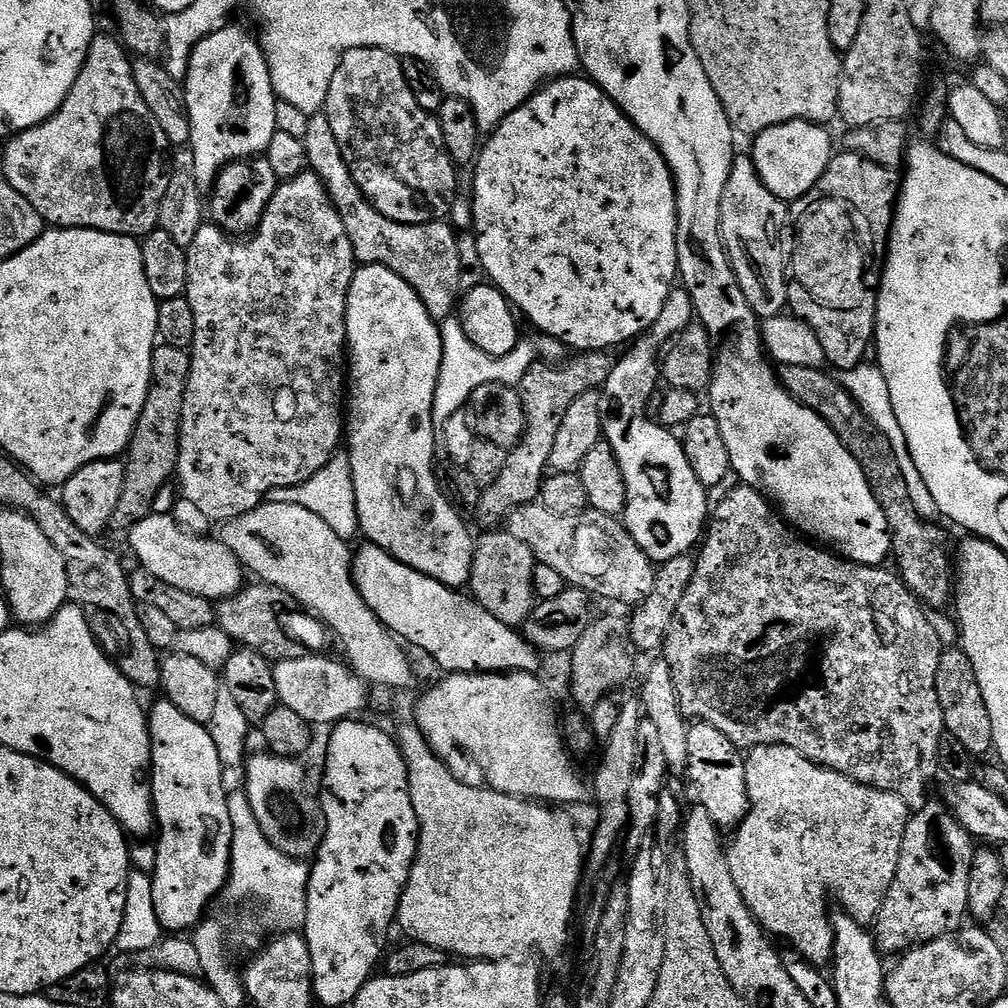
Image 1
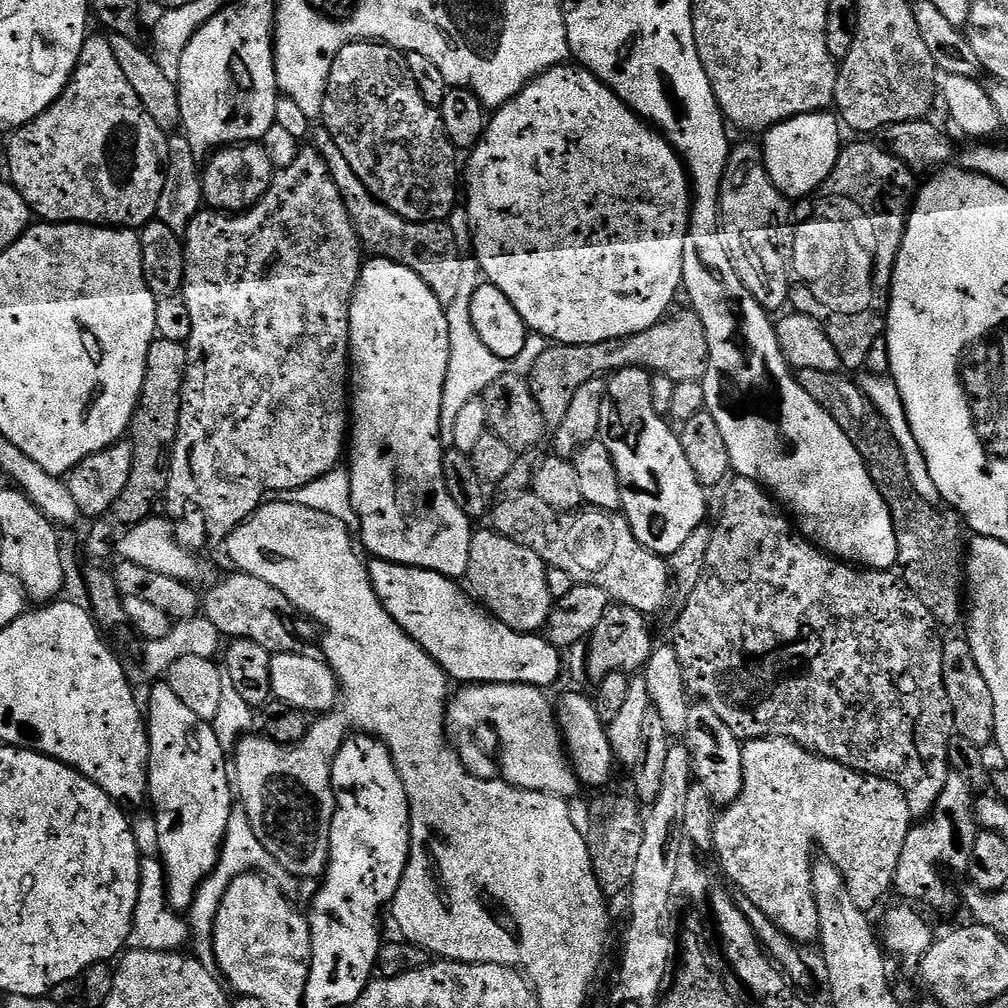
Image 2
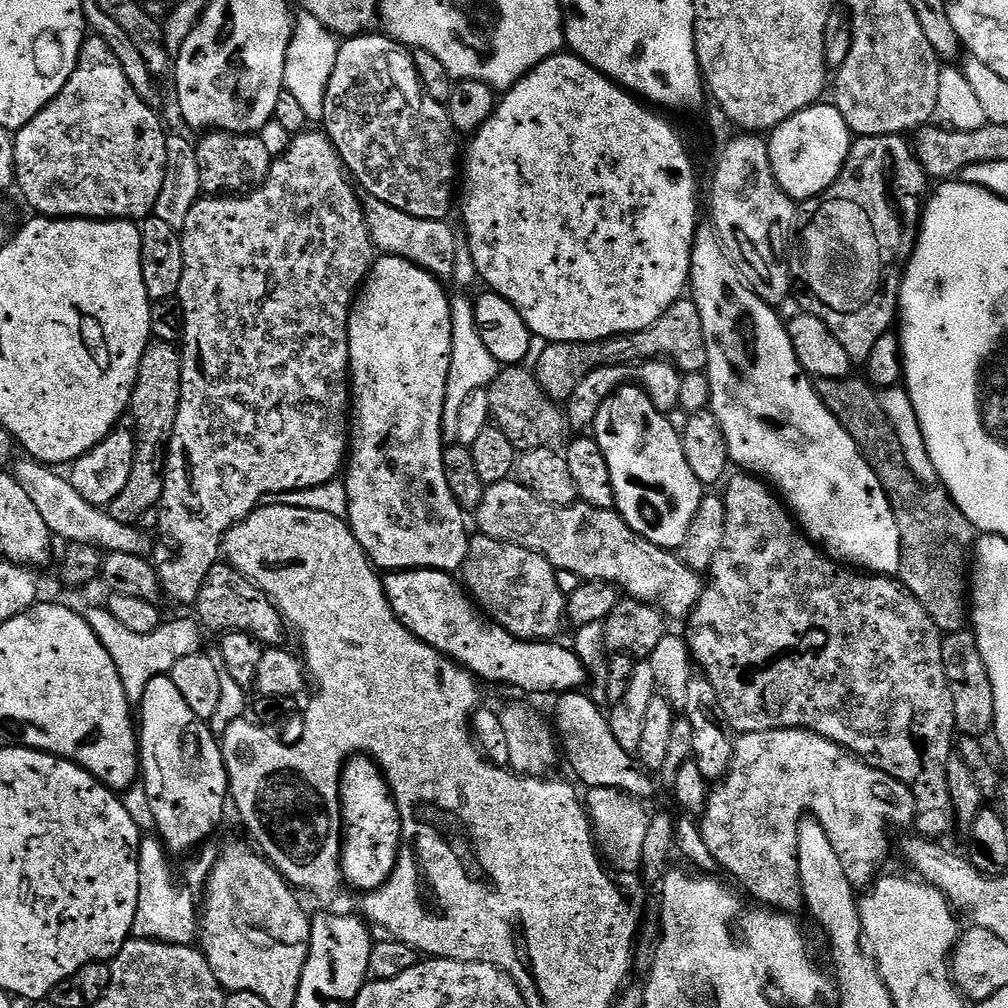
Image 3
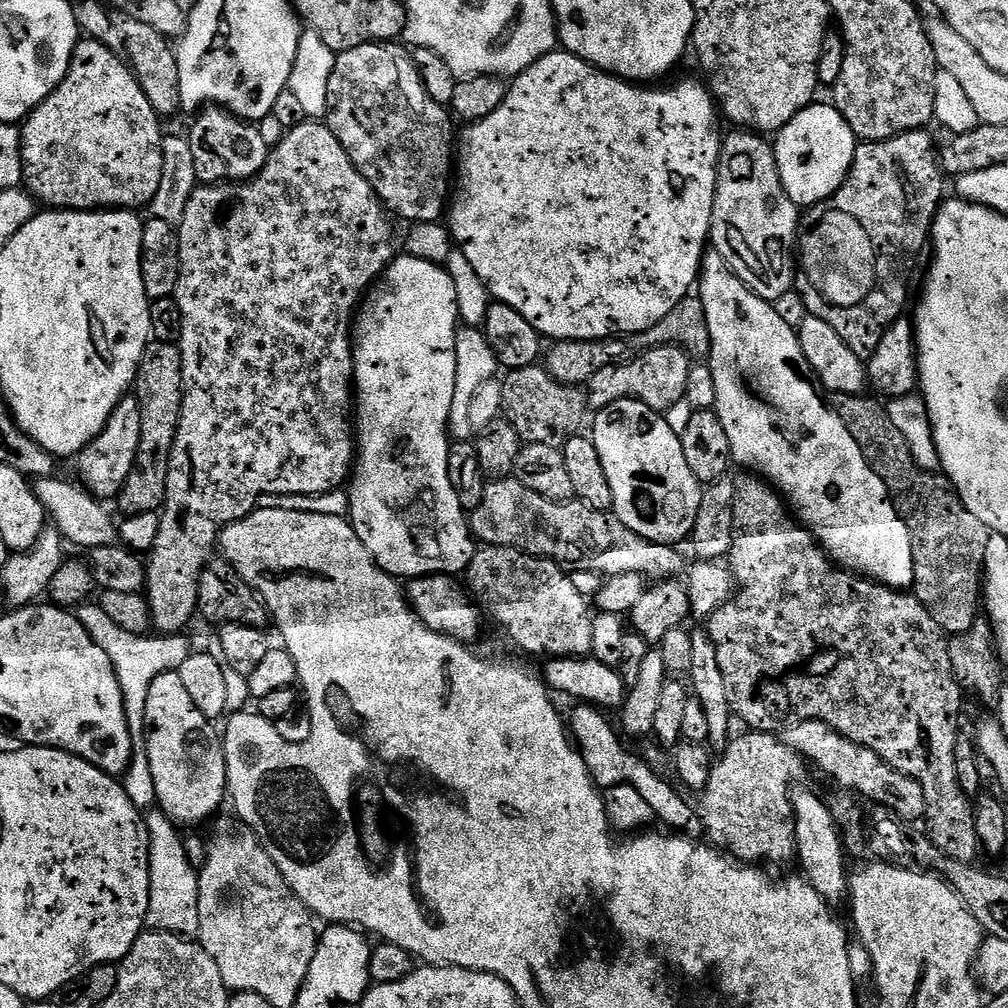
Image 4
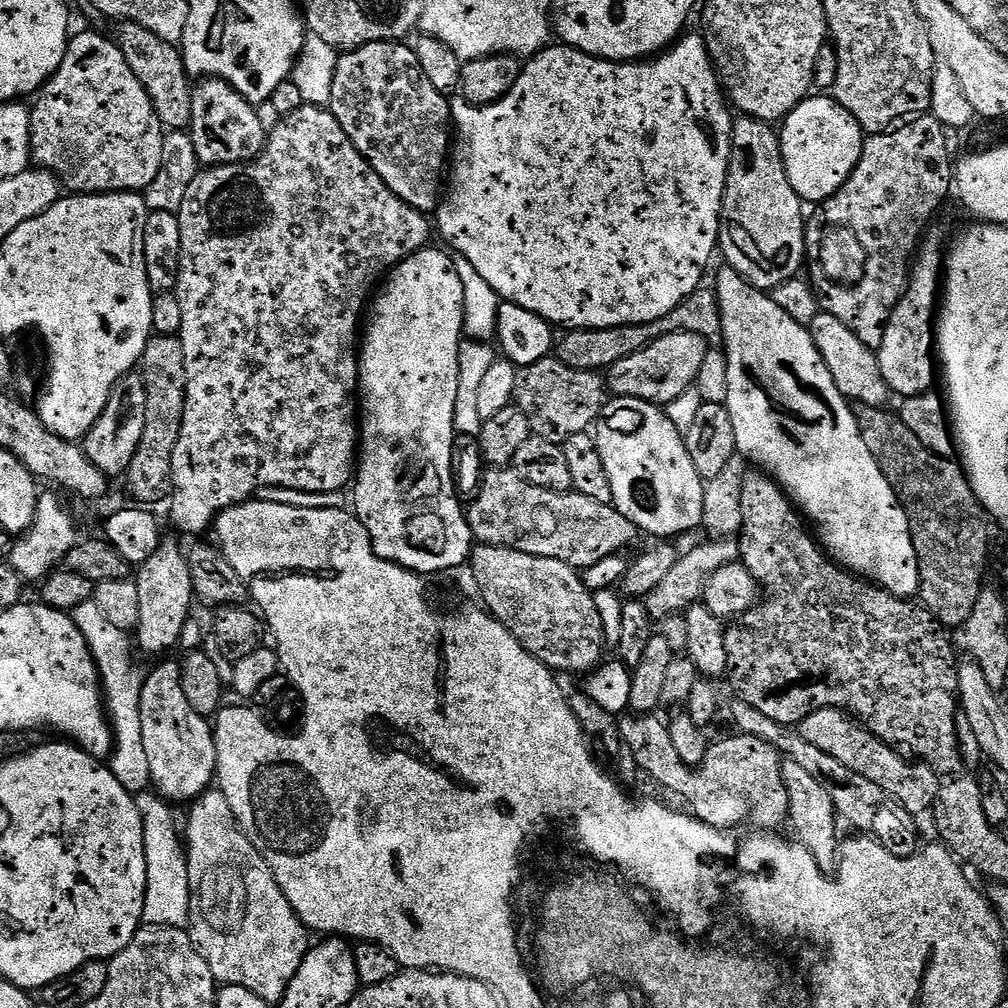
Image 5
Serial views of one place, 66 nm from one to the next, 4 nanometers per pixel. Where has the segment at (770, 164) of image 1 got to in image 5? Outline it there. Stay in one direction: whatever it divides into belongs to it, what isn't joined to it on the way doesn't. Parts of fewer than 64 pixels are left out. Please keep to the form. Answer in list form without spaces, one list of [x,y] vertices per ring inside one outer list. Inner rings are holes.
[[[816,95],[801,102],[789,116],[784,117],[778,128],[780,149],[790,186],[794,186],[801,201],[809,205],[812,203],[812,206],[830,199],[848,181],[866,139],[860,123],[846,109],[841,108],[835,99],[828,97],[827,100],[824,97],[827,95]]]

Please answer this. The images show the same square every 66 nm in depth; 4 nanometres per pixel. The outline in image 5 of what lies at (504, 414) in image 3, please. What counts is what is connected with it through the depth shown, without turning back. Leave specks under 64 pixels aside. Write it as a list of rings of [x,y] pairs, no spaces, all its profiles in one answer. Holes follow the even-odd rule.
[[[539,360],[519,369],[516,374],[515,407],[526,414],[532,435],[563,445],[566,438],[589,431],[600,417],[606,403],[606,380],[599,371],[571,368],[561,360]]]

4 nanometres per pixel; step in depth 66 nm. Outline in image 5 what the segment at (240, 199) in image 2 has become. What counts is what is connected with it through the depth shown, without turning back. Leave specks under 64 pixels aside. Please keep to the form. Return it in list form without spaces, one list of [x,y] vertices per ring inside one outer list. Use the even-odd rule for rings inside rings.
[[[204,78],[192,88],[192,121],[187,131],[194,142],[194,154],[204,166],[242,164],[256,159],[266,139],[266,127],[260,121],[257,105],[250,103],[234,86],[224,80]]]

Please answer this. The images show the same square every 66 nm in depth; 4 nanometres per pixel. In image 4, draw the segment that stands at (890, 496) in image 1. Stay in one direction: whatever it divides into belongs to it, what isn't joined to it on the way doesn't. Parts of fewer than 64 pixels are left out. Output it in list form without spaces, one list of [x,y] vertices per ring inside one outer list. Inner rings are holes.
[[[868,394],[841,395],[838,411],[846,422],[854,442],[868,459],[868,465],[882,478],[882,482],[891,493],[892,503],[906,522],[912,539],[914,595],[926,606],[926,610],[938,622],[938,626],[946,634],[965,632],[978,618],[982,608],[981,572],[983,560],[986,556],[986,542],[989,536],[988,527],[974,514],[968,512],[966,506],[952,481],[936,470],[929,470],[918,466],[902,430],[888,417],[887,407],[883,403],[871,400]]]

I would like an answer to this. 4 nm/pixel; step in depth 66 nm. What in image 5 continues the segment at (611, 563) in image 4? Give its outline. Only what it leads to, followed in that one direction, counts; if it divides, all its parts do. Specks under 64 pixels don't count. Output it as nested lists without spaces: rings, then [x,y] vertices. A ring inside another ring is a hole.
[[[489,467],[480,491],[466,508],[468,525],[479,543],[522,550],[542,558],[558,558],[577,570],[594,566],[608,555],[623,553],[638,536],[635,524],[612,504],[594,502],[577,492],[551,492],[526,482],[511,467]]]

